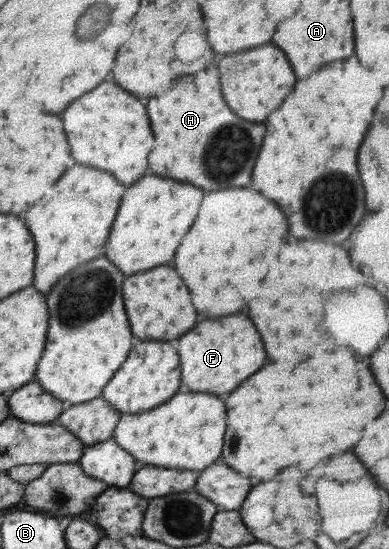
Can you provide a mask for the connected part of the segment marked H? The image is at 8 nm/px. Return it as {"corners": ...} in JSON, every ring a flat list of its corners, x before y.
{"corners":[[209,66,199,74,177,80,167,92,157,94,147,106,153,122,153,132,157,134,157,150,153,150,151,154,151,168,155,174,177,178,183,182,193,182,195,186,201,186,205,190,221,190,251,184,253,168,259,158,267,128,263,124,253,124,239,118,227,106,221,92,221,72,217,66]]}

